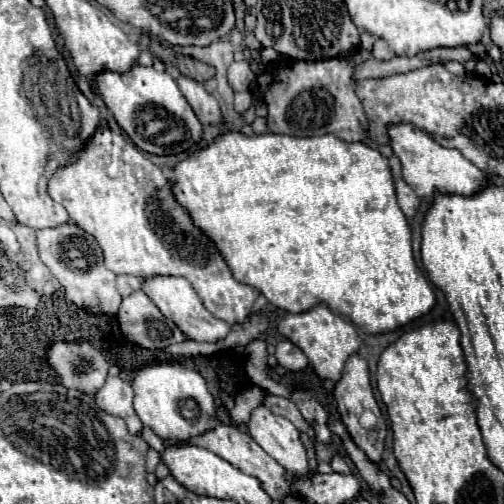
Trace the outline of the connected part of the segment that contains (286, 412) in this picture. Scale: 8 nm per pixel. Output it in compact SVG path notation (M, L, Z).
M266 396L264 400L264 406L272 412L272 414L280 414L284 418L288 418L300 432L308 434L308 436L314 436L314 428L302 418L302 414L298 412L296 404L292 400L286 400L286 398L280 398L280 396Z

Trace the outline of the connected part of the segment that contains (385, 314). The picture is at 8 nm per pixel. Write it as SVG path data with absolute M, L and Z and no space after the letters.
M230 132L230 134L218 136L210 146L192 154L190 158L186 158L184 162L180 162L174 168L172 192L174 192L176 200L188 210L194 224L206 236L210 236L210 240L218 246L218 250L226 258L234 278L238 282L258 288L274 306L278 306L286 312L298 314L298 312L306 312L306 310L314 308L316 304L326 304L332 312L338 312L338 314L350 318L358 328L368 330L368 334L386 334L388 330L396 330L396 328L406 326L408 322L428 314L436 304L436 296L412 256L412 230L408 226L406 216L398 208L394 178L392 178L392 170L388 166L388 158L364 142L344 142L334 134L296 138L296 136L284 136L284 134L272 134L272 132L252 134L252 136L244 136L240 132Z

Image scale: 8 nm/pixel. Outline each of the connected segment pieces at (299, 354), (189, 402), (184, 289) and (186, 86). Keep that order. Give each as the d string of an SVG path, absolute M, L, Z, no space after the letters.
M282 340L278 342L276 346L276 360L280 366L292 370L292 372L298 372L298 370L304 370L306 364L308 364L308 358L304 356L304 352L292 344L290 340Z
M180 364L146 366L136 374L132 388L134 388L134 410L136 410L138 418L142 420L144 426L154 430L162 440L166 440L168 446L182 446L180 442L188 442L188 440L192 440L192 438L196 438L208 430L214 430L214 426L216 426L214 398L206 388L204 378L196 370L182 368Z
M154 276L154 278L146 278L142 282L142 290L152 298L152 302L160 308L160 312L172 320L188 340L194 342L218 342L224 340L230 332L230 324L226 324L224 320L214 318L206 306L202 304L200 296L194 292L192 284L186 278L174 278L174 276Z
M180 76L178 78L178 86L180 86L180 92L184 94L184 98L188 100L188 104L192 106L194 114L198 116L198 120L208 126L208 124L218 124L222 120L222 112L220 112L220 106L218 106L218 100L208 94L200 82L192 80L192 78L186 78L186 76Z

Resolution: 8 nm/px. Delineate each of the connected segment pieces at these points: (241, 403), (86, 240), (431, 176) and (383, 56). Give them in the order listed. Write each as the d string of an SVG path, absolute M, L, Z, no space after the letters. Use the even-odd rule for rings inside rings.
M252 386L252 388L240 392L240 394L236 396L234 410L230 412L232 420L238 422L238 424L246 424L246 422L250 420L252 410L258 408L258 406L262 404L262 400L264 400L264 394L262 394L262 390L260 390L258 386Z
M66 222L54 228L36 230L36 248L40 260L50 268L52 276L62 284L66 298L72 300L78 308L84 308L94 314L116 314L122 302L122 296L116 290L116 274L104 266L102 248L84 232L78 224Z
M398 124L390 126L388 134L392 138L392 150L402 162L404 180L416 190L420 198L432 200L434 192L442 194L460 194L460 196L472 196L478 190L482 190L490 182L490 174L476 168L470 160L466 160L458 150L450 150L440 146L432 136L418 130L412 124Z
M376 40L374 48L372 48L372 56L374 56L376 60L390 60L390 58L394 58L396 54L388 48L386 40Z

